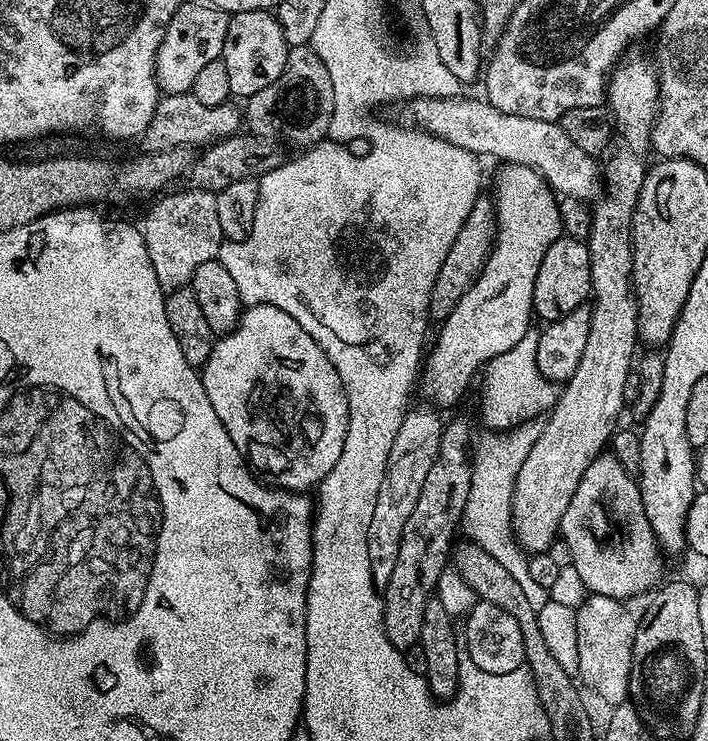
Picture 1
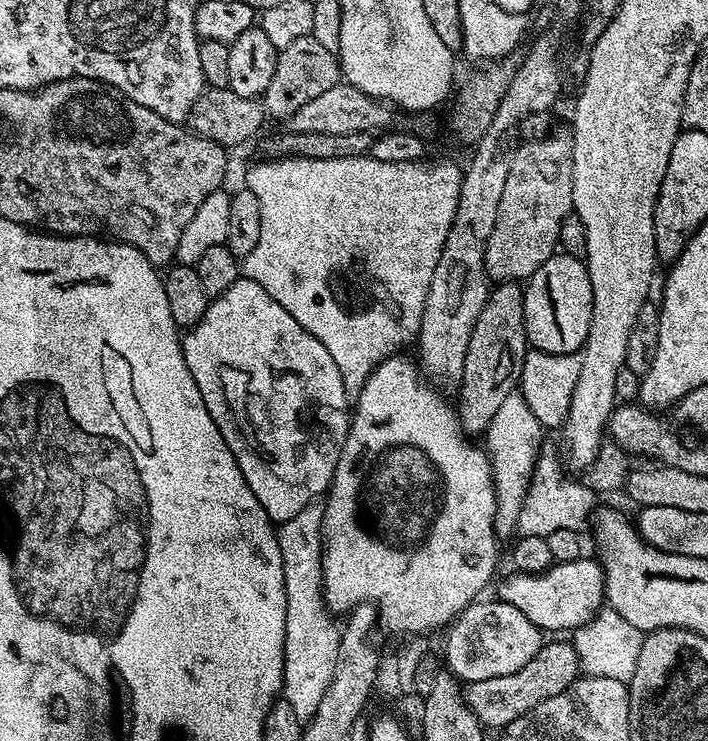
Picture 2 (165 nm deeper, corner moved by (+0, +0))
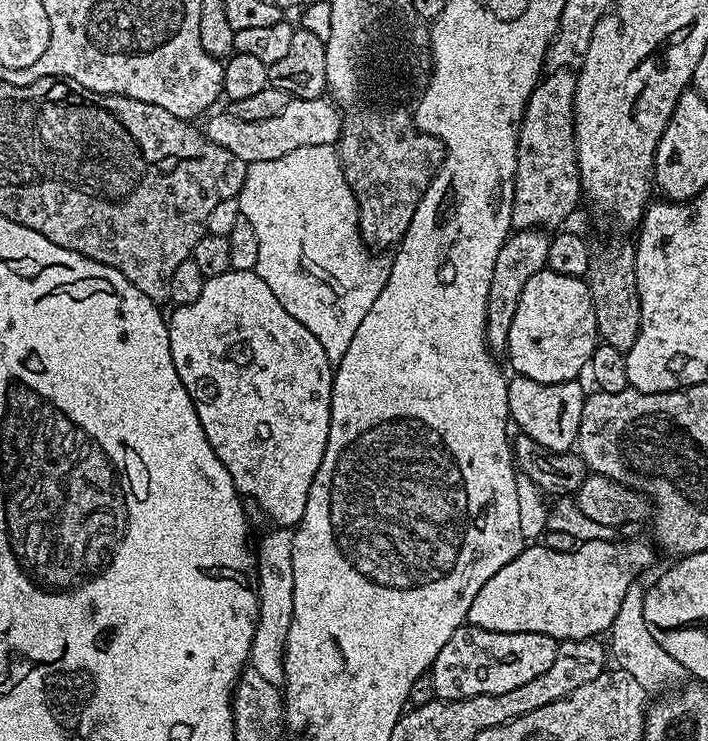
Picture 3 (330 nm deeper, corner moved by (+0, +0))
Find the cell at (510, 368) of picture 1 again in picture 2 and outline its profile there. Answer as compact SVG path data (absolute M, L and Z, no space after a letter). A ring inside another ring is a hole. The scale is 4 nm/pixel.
M519 391L510 394L510 398L502 401L502 407L494 414L486 433L486 451L488 460L492 463L492 481L494 482L494 494L496 495L496 508L490 516L490 528L500 538L506 538L516 532L518 514L522 510L522 501L526 498L528 487L532 481L532 471L536 465L536 459L540 456L540 445L546 439L545 429L540 427L538 418L534 418L530 408L526 406L526 398L522 398Z

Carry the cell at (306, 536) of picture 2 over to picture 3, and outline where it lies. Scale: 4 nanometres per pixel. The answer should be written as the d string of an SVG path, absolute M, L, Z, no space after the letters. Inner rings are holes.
M279 526L271 529L260 542L256 556L256 581L258 582L258 614L250 667L266 682L277 686L284 683L284 651L286 634L290 634L290 618L294 618L294 560L292 558L292 528Z

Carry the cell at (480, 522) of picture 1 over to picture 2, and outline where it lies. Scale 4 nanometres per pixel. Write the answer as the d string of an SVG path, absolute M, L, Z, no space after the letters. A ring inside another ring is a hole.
M552 438L545 439L540 445L540 456L536 459L536 465L532 471L532 481L528 487L526 498L522 501L522 510L518 514L516 532L521 537L549 536L554 530L574 530L580 532L583 524L593 519L594 509L597 507L597 493L589 490L583 482L576 484L564 477L565 469L562 460L556 457L558 444ZM560 464L561 468L560 469ZM564 471L564 472L563 472ZM596 504L596 505L595 505ZM593 507L593 508L592 508Z

